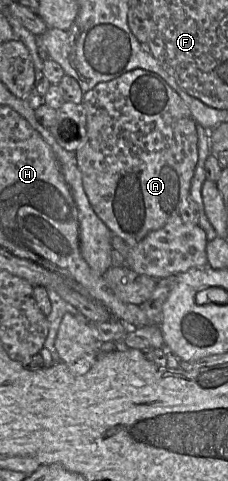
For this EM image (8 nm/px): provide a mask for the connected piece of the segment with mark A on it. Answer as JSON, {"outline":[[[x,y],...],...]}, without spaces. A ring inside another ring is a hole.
{"outline":[[[141,68],[126,72],[113,80],[98,83],[84,94],[82,103],[86,109],[87,132],[75,154],[82,174],[84,190],[93,210],[110,231],[122,238],[129,247],[134,246],[149,232],[162,228],[172,215],[179,214],[181,206],[190,194],[191,182],[198,162],[197,123],[187,104],[160,75]]]}

